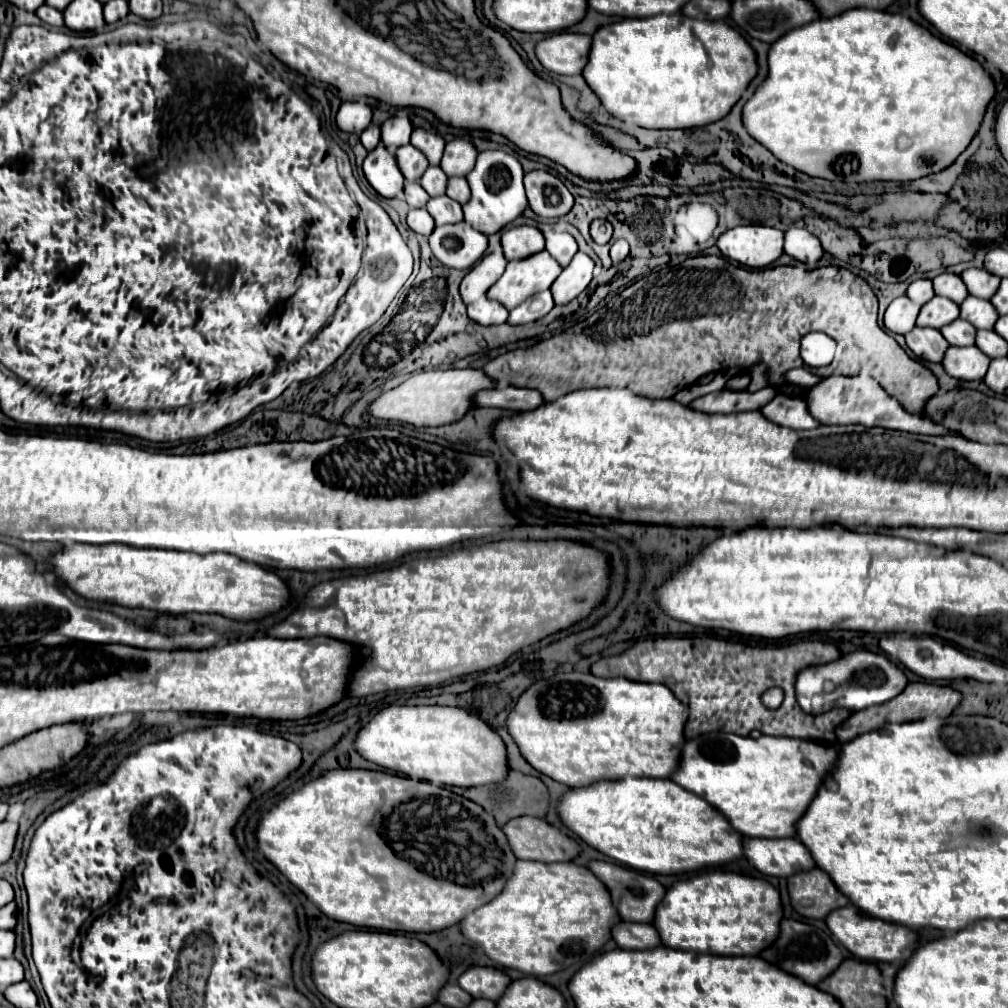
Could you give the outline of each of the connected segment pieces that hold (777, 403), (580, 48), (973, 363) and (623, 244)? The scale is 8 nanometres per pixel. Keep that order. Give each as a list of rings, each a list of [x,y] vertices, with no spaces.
[[[778,393],[770,403],[766,403],[762,407],[762,415],[768,421],[772,421],[780,427],[788,427],[788,429],[820,427],[820,423],[808,411],[806,401],[802,397],[794,397],[794,395],[786,395],[786,393]]]
[[[554,33],[536,43],[538,61],[558,75],[580,75],[584,61],[588,61],[590,35]]]
[[[950,345],[944,353],[942,365],[948,375],[960,379],[960,381],[976,381],[982,379],[988,371],[990,357],[984,355],[976,345],[970,347],[954,347]]]
[[[616,239],[614,245],[610,247],[610,257],[612,257],[614,263],[622,261],[624,257],[628,257],[628,253],[630,253],[630,245],[628,245],[626,239]]]

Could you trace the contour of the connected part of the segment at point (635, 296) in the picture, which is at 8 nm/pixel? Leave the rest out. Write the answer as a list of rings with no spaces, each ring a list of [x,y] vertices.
[[[690,257],[686,261],[682,261],[680,265],[676,267],[662,267],[658,271],[652,271],[648,275],[644,275],[642,279],[638,279],[636,283],[628,285],[624,291],[612,295],[604,307],[600,307],[596,313],[592,313],[592,317],[588,317],[588,321],[582,321],[578,325],[574,325],[572,329],[560,333],[560,335],[554,335],[550,339],[544,339],[540,341],[538,345],[532,345],[532,347],[526,347],[526,349],[516,349],[516,351],[508,351],[504,355],[498,355],[496,359],[490,359],[482,371],[498,385],[514,385],[514,387],[534,387],[542,393],[542,397],[546,401],[554,401],[558,395],[562,397],[562,393],[568,393],[572,389],[592,389],[592,387],[628,387],[640,395],[646,395],[646,397],[652,397],[652,399],[672,399],[680,389],[686,389],[690,385],[694,385],[696,381],[700,381],[700,377],[708,375],[708,373],[722,373],[722,371],[728,371],[728,369],[734,369],[738,367],[740,371],[748,371],[752,367],[752,363],[762,363],[768,371],[768,383],[774,385],[774,387],[780,387],[786,383],[784,375],[794,369],[794,367],[804,367],[802,359],[800,359],[800,337],[804,337],[808,331],[824,331],[828,333],[836,343],[838,343],[838,351],[836,351],[836,357],[834,361],[828,365],[828,367],[808,367],[812,373],[820,375],[820,377],[830,377],[830,375],[848,375],[848,377],[854,377],[854,375],[860,375],[862,369],[868,371],[868,375],[872,375],[888,393],[892,393],[892,397],[896,397],[910,413],[916,413],[916,415],[922,415],[924,413],[924,405],[928,403],[930,397],[934,397],[938,393],[938,379],[934,377],[934,373],[930,369],[926,369],[922,363],[918,363],[916,359],[908,357],[906,351],[886,333],[880,329],[878,321],[876,321],[876,315],[878,315],[878,297],[874,295],[872,287],[858,275],[854,275],[852,271],[844,269],[844,267],[834,267],[834,265],[828,265],[828,267],[816,267],[816,269],[806,269],[806,267],[800,267],[800,265],[780,265],[780,267],[766,267],[766,269],[752,269],[748,271],[748,267],[734,267],[732,261],[724,259],[724,257]]]

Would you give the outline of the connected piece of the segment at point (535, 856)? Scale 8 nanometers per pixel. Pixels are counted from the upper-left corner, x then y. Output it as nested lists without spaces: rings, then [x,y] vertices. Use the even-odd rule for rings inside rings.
[[[516,817],[502,827],[512,853],[518,859],[554,863],[572,861],[578,855],[578,845],[562,831],[550,827],[538,817]]]

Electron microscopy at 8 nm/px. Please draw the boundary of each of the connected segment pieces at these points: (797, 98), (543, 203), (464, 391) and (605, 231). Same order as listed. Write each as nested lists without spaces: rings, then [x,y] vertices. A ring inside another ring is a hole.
[[[848,9],[830,19],[816,19],[802,27],[796,27],[782,35],[778,41],[770,45],[768,51],[768,75],[750,95],[750,99],[742,107],[742,123],[746,133],[764,145],[776,159],[786,165],[810,175],[822,177],[830,181],[846,181],[846,183],[864,183],[864,181],[914,181],[918,177],[938,173],[948,167],[970,143],[976,135],[978,125],[982,121],[984,109],[988,101],[994,97],[994,83],[986,67],[972,57],[964,55],[954,45],[934,37],[928,29],[916,25],[903,14],[884,13],[876,9]]]
[[[534,169],[524,173],[524,187],[532,211],[540,217],[562,217],[574,205],[574,195],[562,179],[550,171]]]
[[[432,369],[416,371],[408,381],[384,391],[380,397],[368,403],[368,415],[386,421],[410,423],[414,427],[438,427],[458,421],[470,409],[470,395],[478,389],[490,387],[492,381],[480,369]]]
[[[594,219],[590,223],[590,235],[598,245],[604,245],[612,237],[612,225],[606,219]]]

